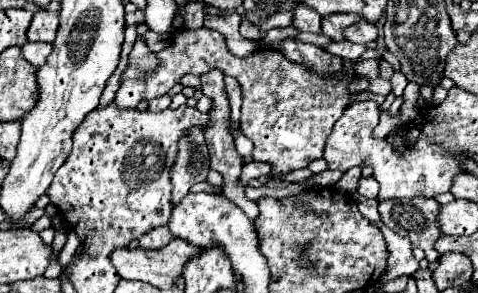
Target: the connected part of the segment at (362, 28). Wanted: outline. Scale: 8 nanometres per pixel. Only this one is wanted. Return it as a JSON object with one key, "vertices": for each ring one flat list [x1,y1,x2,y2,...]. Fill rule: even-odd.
{"vertices":[[358,21,350,29,346,29,344,35,346,35,344,39,352,41,352,43,370,43,370,41,376,41,378,39,378,27,376,25,370,25,370,23]]}

